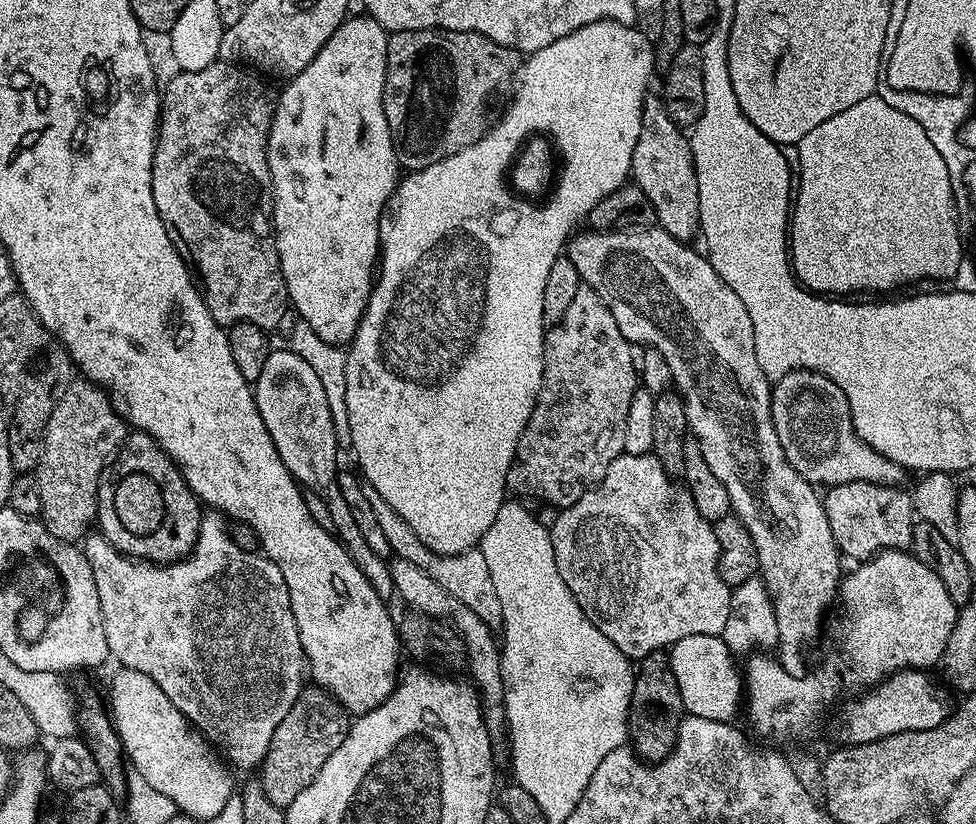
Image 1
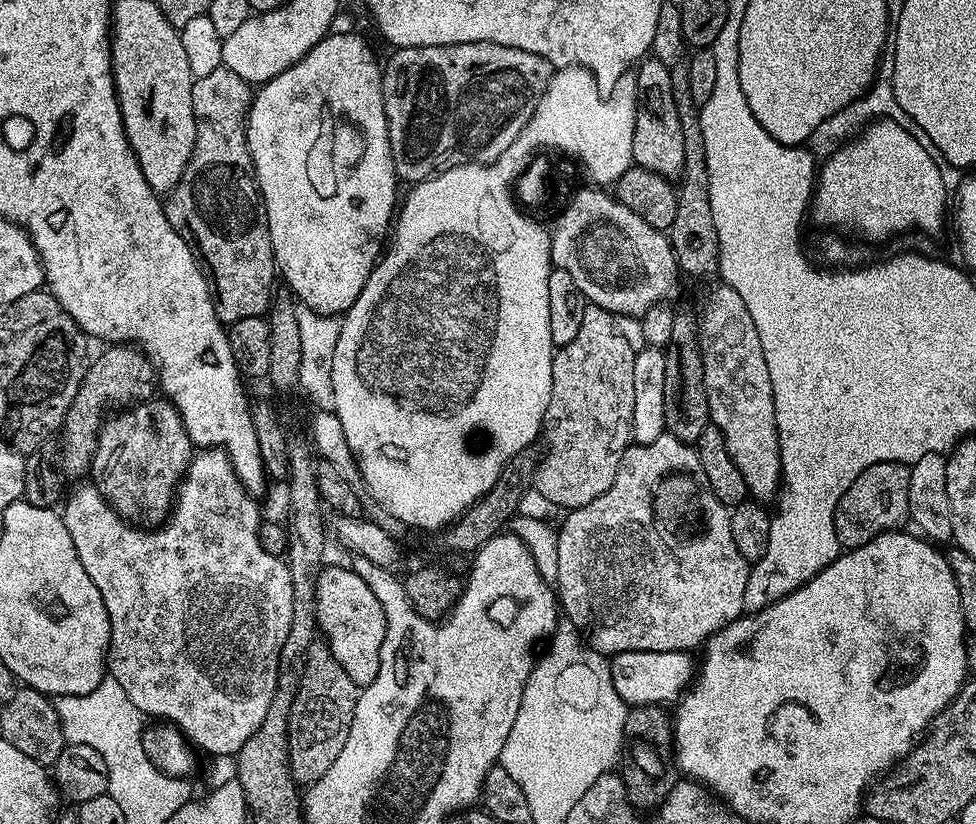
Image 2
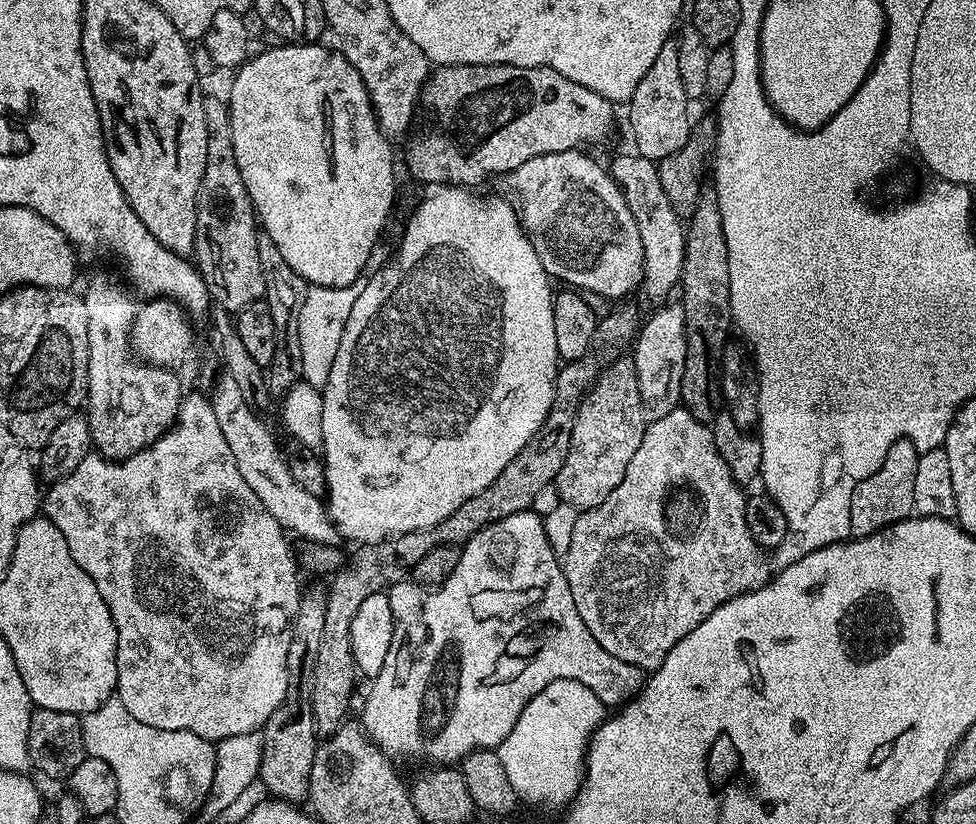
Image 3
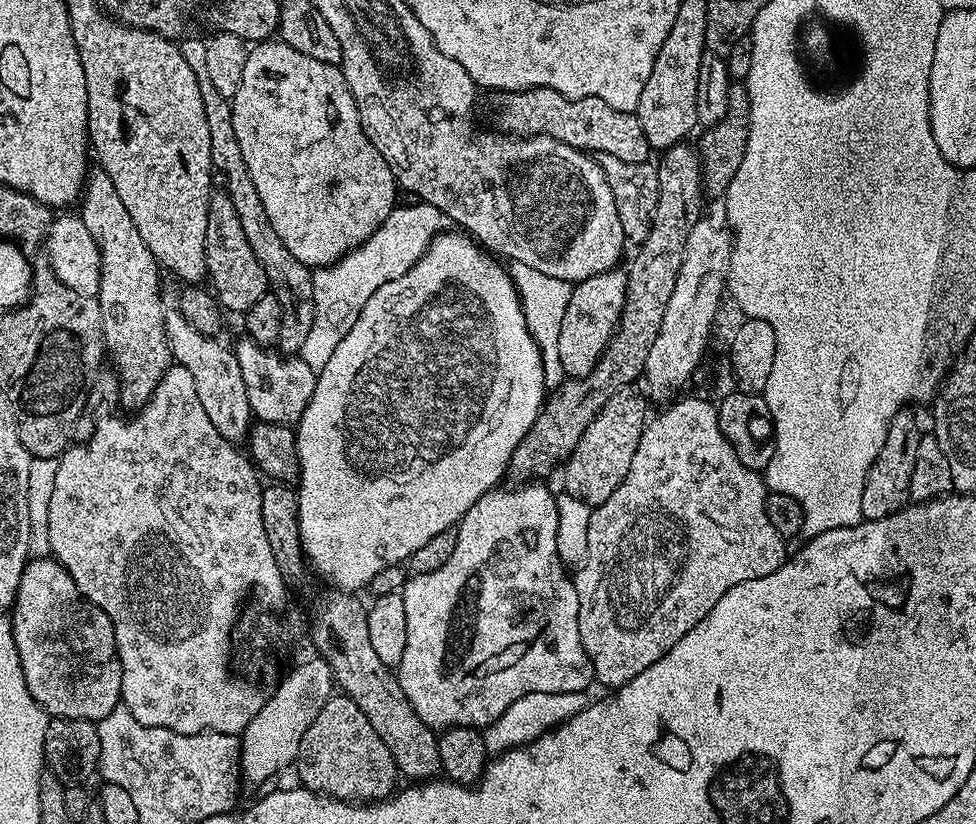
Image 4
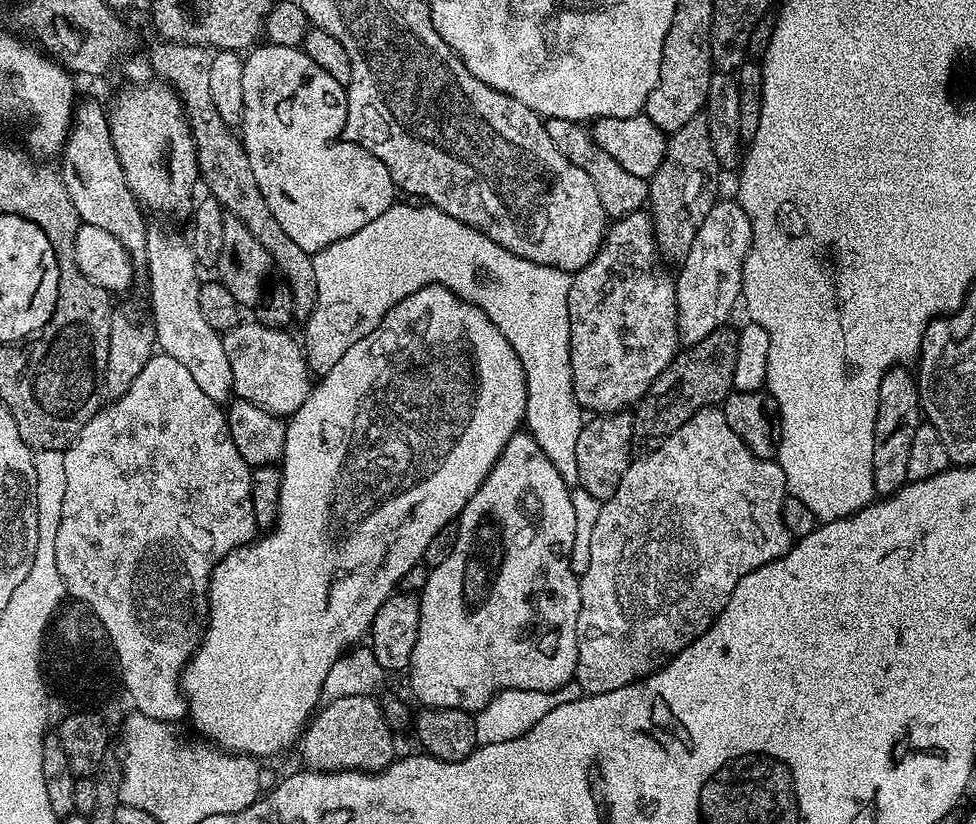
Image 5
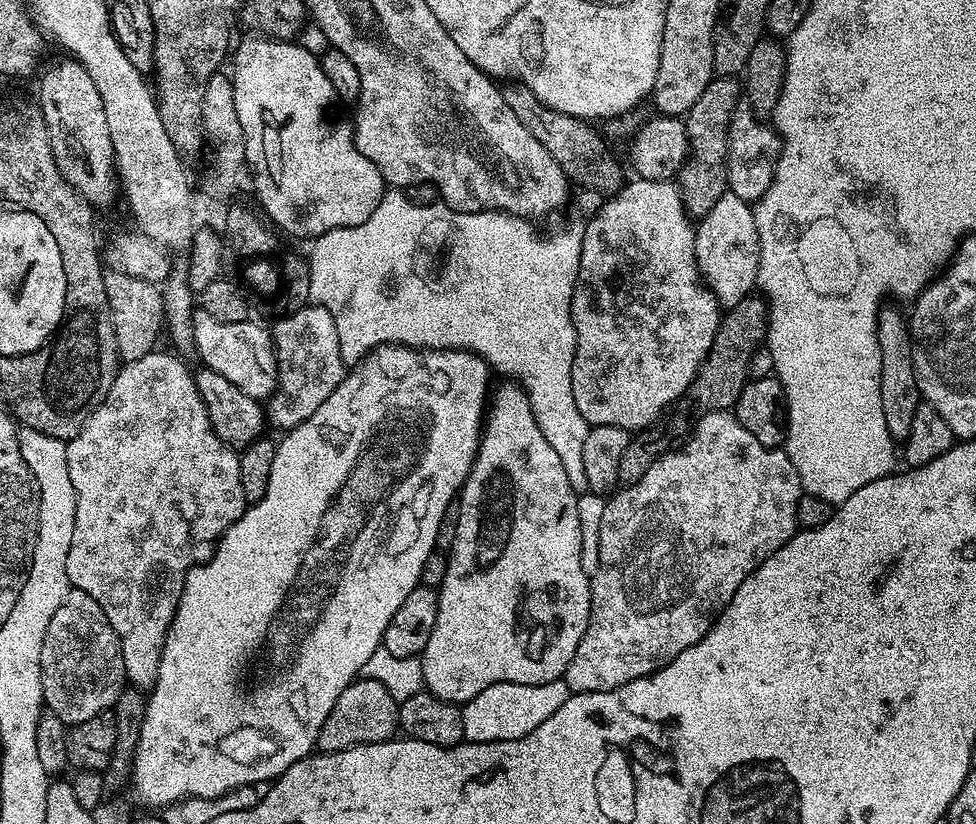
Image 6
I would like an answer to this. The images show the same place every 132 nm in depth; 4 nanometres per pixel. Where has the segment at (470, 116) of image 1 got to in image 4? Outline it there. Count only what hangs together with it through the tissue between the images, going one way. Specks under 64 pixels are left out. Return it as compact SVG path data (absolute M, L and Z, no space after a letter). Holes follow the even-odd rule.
M527 88L521 92L501 92L495 99L495 127L505 134L549 136L580 152L605 152L613 158L622 158L622 162L649 163L646 134L642 134L642 122L638 122L635 112L614 110L614 106L602 102L602 98L571 100L558 94L558 90Z

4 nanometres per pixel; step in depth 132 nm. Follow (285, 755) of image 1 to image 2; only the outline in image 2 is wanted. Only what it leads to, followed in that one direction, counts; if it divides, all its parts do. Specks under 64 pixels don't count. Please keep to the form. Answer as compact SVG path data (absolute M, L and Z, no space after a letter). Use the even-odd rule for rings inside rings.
M317 638L312 641L304 659L300 684L296 687L294 702L288 719L288 765L297 785L311 786L334 766L334 758L342 754L350 726L354 722L358 685L342 670L328 641Z

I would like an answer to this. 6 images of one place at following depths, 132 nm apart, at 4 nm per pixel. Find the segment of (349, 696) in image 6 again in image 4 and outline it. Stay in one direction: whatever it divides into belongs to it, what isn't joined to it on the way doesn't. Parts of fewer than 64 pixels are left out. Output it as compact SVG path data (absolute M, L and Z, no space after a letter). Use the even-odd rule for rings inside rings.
M343 694L330 697L318 710L318 718L310 722L306 734L302 734L294 772L300 775L299 783L309 792L319 792L333 800L376 802L391 797L398 788L396 763L390 750L386 750L374 726L366 722L366 714Z

